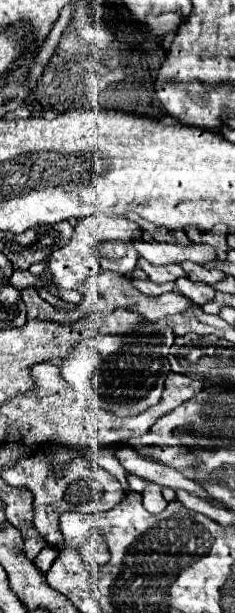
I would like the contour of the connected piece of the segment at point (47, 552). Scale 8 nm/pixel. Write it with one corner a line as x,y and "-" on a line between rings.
45,547
39,555
37,555
37,559
35,559
35,565
37,565
37,569
41,571
41,573
47,573
49,571
49,567
51,567
51,563
55,561
55,557
57,557
57,549
53,549
53,547

